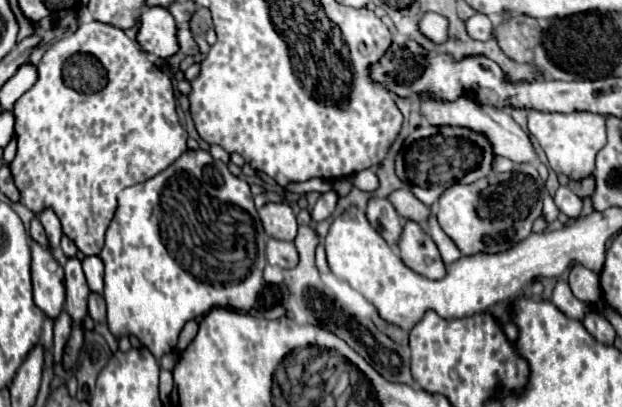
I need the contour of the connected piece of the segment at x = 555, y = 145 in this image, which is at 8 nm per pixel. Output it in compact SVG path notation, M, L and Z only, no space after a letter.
M535 108L527 110L527 128L529 134L543 148L549 166L555 172L563 172L571 180L581 180L589 176L595 168L595 156L605 146L605 116L591 112L571 112L571 114L549 114Z

